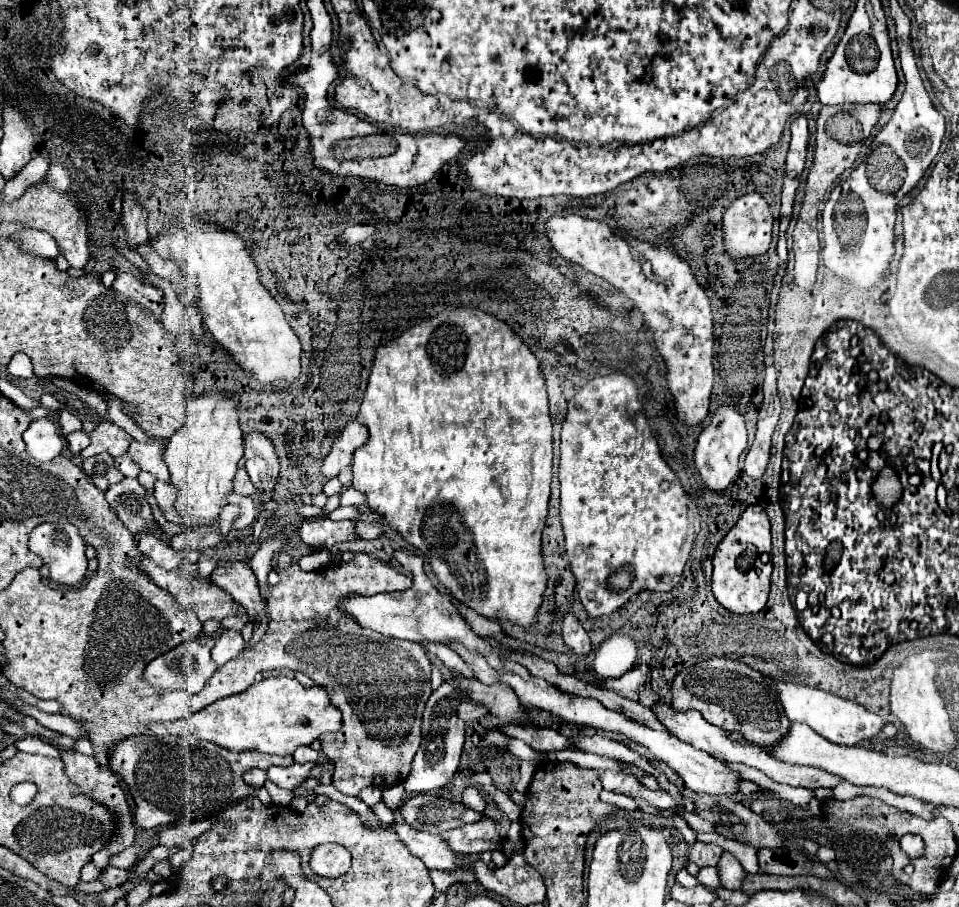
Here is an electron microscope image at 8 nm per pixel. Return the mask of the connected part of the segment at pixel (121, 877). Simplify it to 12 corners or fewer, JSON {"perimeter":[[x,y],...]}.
{"perimeter":[[105,868],[99,878],[107,888],[127,882],[127,870]]}

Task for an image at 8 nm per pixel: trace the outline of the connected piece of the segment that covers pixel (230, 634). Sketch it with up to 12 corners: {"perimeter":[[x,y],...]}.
{"perimeter":[[225,630],[211,648],[211,658],[223,666],[241,652],[239,632]]}

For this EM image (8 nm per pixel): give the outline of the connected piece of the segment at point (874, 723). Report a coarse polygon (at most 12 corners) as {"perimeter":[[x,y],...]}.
{"perimeter":[[769,682],[785,716],[829,742],[857,746],[887,724],[825,690]]}

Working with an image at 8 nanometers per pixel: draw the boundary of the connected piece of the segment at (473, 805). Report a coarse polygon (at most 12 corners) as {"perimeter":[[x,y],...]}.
{"perimeter":[[475,786],[465,788],[463,802],[475,812],[483,812],[487,804]]}

